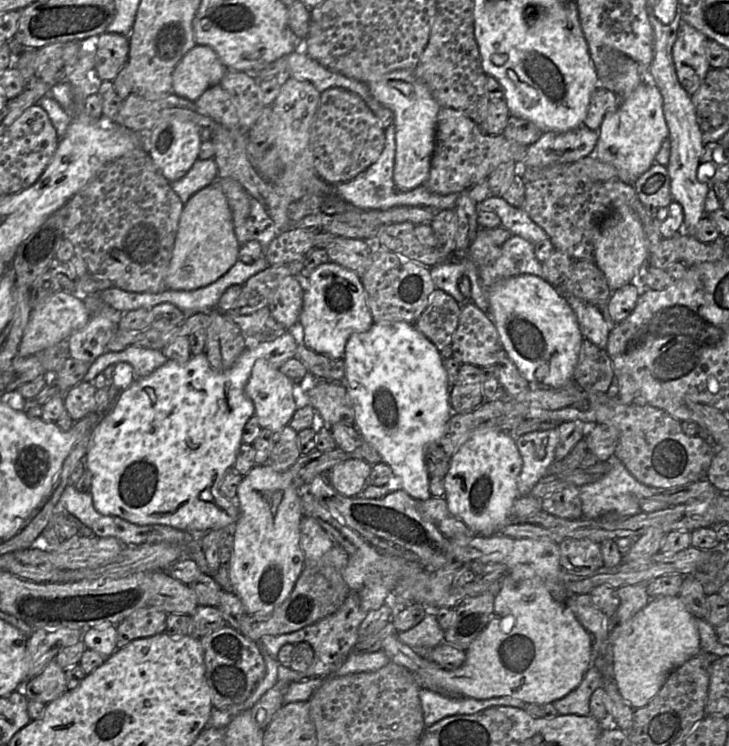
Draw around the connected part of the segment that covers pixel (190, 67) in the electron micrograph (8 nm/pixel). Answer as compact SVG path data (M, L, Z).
M196 44L172 73L173 93L196 101L208 88L220 84L226 69L210 46Z

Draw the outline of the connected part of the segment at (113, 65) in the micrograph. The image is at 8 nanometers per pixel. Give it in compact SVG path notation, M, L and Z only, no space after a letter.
M114 32L98 36L95 53L95 72L100 80L113 81L128 58L128 37Z

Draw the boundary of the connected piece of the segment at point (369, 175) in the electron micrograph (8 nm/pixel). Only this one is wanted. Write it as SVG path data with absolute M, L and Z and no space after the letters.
M392 123L385 129L384 148L379 158L352 180L333 185L335 198L363 210L387 210L395 206L428 206L438 210L455 209L458 193L447 195L435 194L428 191L424 185L409 191L399 191L396 189L393 180L395 148L395 127Z

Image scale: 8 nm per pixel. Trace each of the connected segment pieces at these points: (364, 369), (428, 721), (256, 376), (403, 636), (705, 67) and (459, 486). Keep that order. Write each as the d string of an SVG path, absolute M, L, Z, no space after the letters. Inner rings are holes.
M406 322L373 323L368 331L352 334L344 352L344 384L355 412L355 427L387 463L393 475L401 479L402 488L416 500L432 497L430 476L425 465L425 447L438 443L452 415L450 385L436 346L414 324Z
M421 688L419 699L426 727L432 726L448 716L475 714L496 706L524 709L526 703L512 697L495 697L485 700L465 696L446 696Z
M258 360L255 363L244 390L254 405L254 414L257 416L259 425L262 428L267 428L275 433L289 425L298 408L293 394L293 387L293 382L279 368L270 366L264 360Z
M435 611L406 632L398 633L400 641L411 648L434 648L444 642L445 631L440 627Z
M682 21L678 29L677 39L672 49L676 70L690 66L694 70L693 82L686 83L686 92L692 96L700 87L710 70L706 56L707 37L700 31Z
M476 430L451 457L444 477L445 500L452 515L475 534L488 537L512 523L511 509L519 497L522 457L516 441L499 430Z

